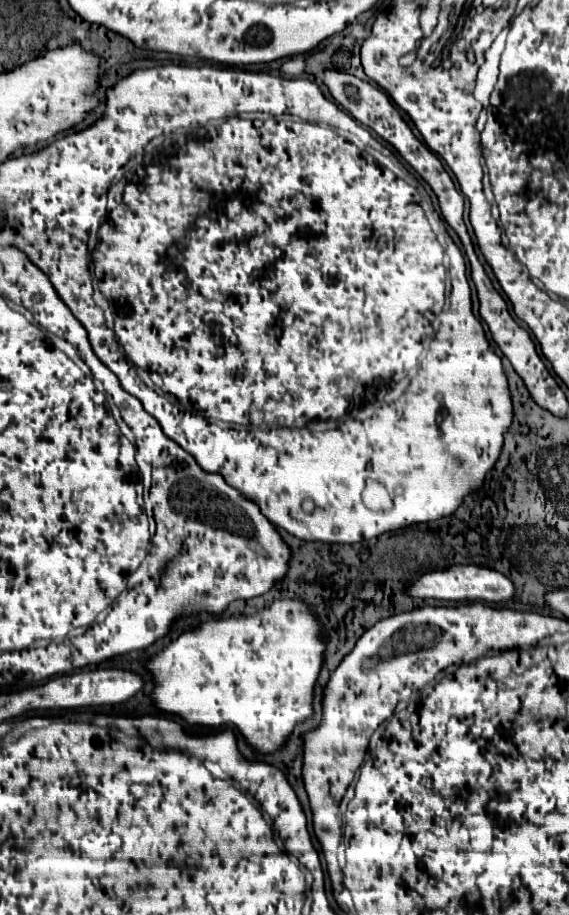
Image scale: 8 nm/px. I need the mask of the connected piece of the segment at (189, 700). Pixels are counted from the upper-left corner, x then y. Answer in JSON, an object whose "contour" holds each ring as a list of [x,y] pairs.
{"contour":[[[274,601],[270,607],[252,615],[218,617],[192,627],[170,641],[160,653],[152,655],[144,667],[154,681],[150,693],[154,707],[182,717],[192,727],[232,725],[254,751],[268,755],[278,751],[290,739],[298,723],[312,717],[312,693],[324,663],[324,651],[326,629],[316,613],[312,613],[308,605],[300,605],[300,601]]]}

